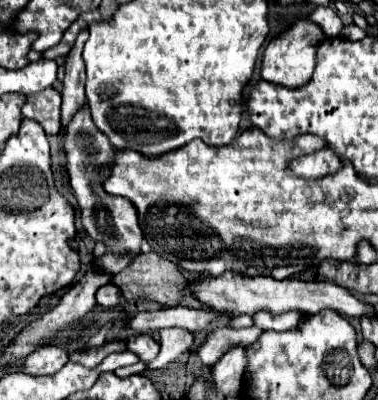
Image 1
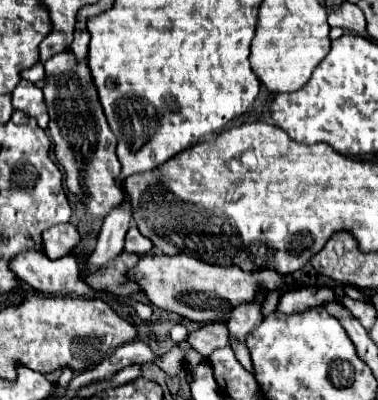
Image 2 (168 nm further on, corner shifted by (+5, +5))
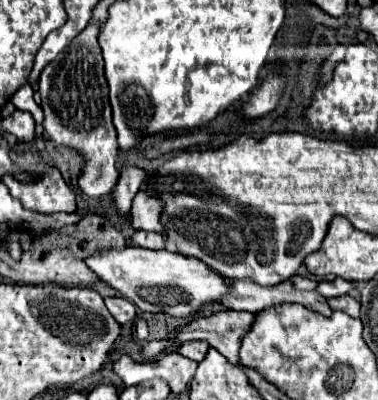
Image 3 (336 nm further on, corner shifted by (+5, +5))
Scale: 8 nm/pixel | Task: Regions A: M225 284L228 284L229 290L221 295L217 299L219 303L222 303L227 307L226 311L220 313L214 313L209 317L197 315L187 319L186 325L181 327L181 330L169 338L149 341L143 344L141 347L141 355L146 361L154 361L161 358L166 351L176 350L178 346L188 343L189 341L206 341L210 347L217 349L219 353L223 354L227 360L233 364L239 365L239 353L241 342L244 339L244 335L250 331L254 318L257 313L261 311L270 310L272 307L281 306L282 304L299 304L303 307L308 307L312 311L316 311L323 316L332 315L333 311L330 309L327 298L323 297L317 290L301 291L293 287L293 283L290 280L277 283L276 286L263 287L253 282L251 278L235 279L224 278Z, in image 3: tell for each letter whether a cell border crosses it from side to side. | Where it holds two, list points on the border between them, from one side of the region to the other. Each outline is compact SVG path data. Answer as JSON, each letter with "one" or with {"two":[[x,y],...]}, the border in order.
{"A":{"two":[[227,310],[247,311],[255,314]]}}

